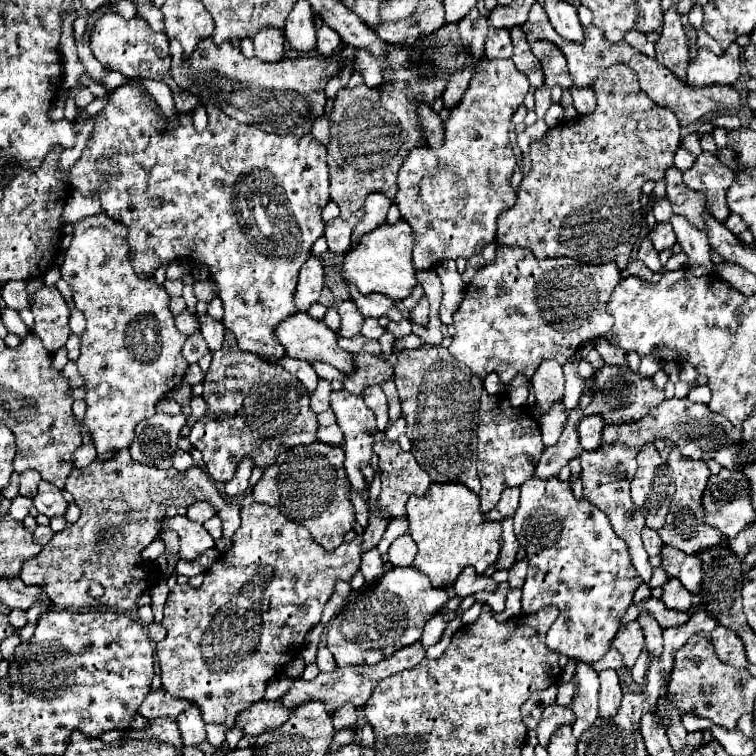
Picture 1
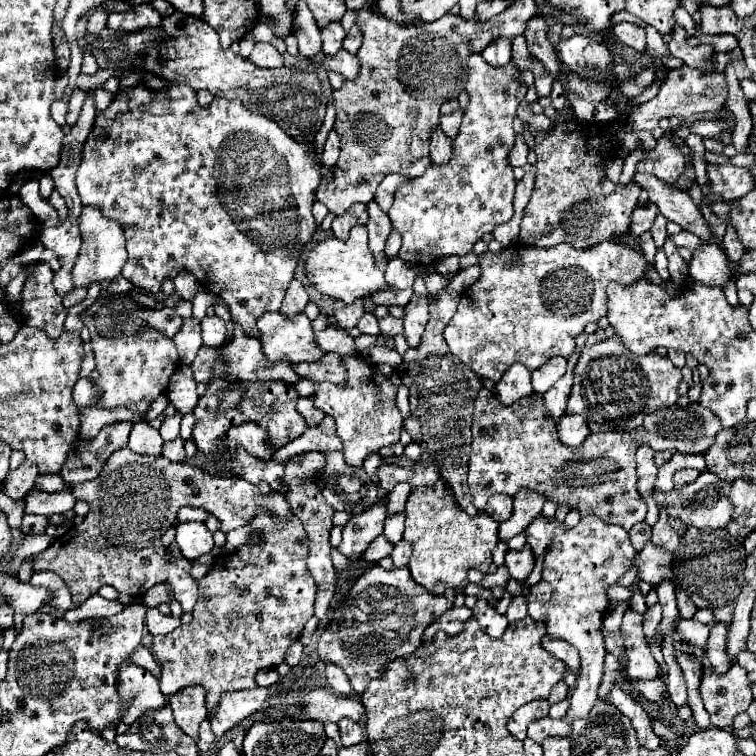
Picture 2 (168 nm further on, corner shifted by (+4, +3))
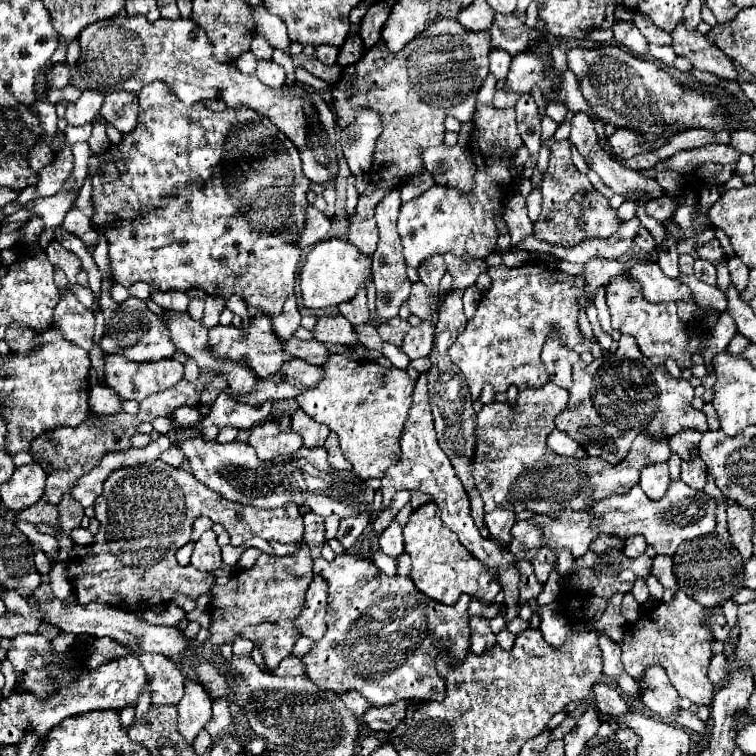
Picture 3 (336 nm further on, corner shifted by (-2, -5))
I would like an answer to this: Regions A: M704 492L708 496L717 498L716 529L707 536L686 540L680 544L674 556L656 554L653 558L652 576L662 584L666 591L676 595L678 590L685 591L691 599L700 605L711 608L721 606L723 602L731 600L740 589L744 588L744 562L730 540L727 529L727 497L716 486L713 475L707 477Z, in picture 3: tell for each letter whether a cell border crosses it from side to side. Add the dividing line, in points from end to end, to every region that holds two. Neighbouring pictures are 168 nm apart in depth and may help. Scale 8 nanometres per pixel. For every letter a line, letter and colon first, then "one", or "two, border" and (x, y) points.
A: two, border (672, 556), (672, 572), (679, 589)

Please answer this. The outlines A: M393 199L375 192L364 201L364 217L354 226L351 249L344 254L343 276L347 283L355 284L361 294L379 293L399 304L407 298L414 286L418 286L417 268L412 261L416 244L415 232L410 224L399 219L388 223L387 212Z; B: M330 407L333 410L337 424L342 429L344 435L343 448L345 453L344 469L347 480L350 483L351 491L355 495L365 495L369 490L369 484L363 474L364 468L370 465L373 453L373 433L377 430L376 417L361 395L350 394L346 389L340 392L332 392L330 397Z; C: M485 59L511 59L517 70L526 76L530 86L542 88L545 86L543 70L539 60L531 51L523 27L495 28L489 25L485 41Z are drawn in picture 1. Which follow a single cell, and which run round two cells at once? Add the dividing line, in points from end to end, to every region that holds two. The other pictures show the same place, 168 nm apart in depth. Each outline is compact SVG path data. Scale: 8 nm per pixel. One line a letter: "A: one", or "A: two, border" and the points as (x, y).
A: two, border (387, 221), (379, 223), (364, 233), (358, 239), (357, 244), (351, 248)
B: one
C: two, border (509, 29), (512, 47), (511, 58)

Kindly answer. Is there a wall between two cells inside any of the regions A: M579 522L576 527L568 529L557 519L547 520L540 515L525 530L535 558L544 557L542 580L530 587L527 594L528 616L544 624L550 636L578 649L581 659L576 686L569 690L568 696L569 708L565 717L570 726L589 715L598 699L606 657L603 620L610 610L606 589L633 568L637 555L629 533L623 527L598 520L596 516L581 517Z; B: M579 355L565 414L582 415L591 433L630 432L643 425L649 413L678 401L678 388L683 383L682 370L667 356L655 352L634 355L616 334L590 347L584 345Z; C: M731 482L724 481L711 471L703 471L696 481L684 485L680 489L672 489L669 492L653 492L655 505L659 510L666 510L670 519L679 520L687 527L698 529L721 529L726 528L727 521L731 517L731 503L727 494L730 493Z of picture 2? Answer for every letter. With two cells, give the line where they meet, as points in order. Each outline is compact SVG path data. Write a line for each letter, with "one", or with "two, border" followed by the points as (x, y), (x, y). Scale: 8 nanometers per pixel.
A: one
B: one
C: one

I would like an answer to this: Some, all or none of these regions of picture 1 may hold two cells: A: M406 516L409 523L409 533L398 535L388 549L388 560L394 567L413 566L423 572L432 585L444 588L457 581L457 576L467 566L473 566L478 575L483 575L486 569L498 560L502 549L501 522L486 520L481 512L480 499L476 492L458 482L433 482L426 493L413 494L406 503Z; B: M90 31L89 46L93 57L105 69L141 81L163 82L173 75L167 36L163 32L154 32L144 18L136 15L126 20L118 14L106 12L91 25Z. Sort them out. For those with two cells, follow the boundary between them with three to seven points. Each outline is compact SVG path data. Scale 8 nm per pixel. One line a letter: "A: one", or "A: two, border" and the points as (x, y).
A: two, border (409, 532), (409, 536), (416, 546), (413, 565)
B: one

